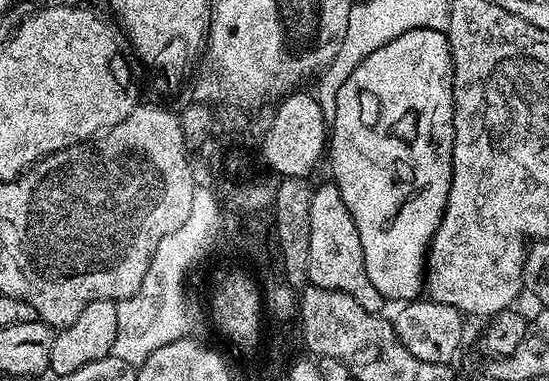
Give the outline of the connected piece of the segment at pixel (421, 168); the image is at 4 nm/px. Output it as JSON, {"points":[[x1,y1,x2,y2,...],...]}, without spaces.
{"points":[[410,30,394,42,386,42,382,50,374,50,342,82,326,156,332,159,331,179,350,210,350,218,354,218,354,226,358,226,366,274,385,301,417,299,425,287,428,246,440,228,450,194,453,146,452,51,447,32]]}

